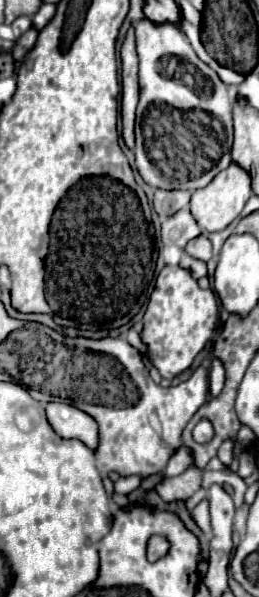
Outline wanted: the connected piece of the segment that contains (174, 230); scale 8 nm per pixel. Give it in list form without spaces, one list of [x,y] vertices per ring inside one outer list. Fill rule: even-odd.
[[[189,207],[179,209],[175,215],[171,215],[163,225],[161,225],[161,235],[163,235],[163,243],[169,245],[177,245],[177,247],[185,247],[191,239],[199,237],[203,231],[197,225],[195,217],[191,215]]]

